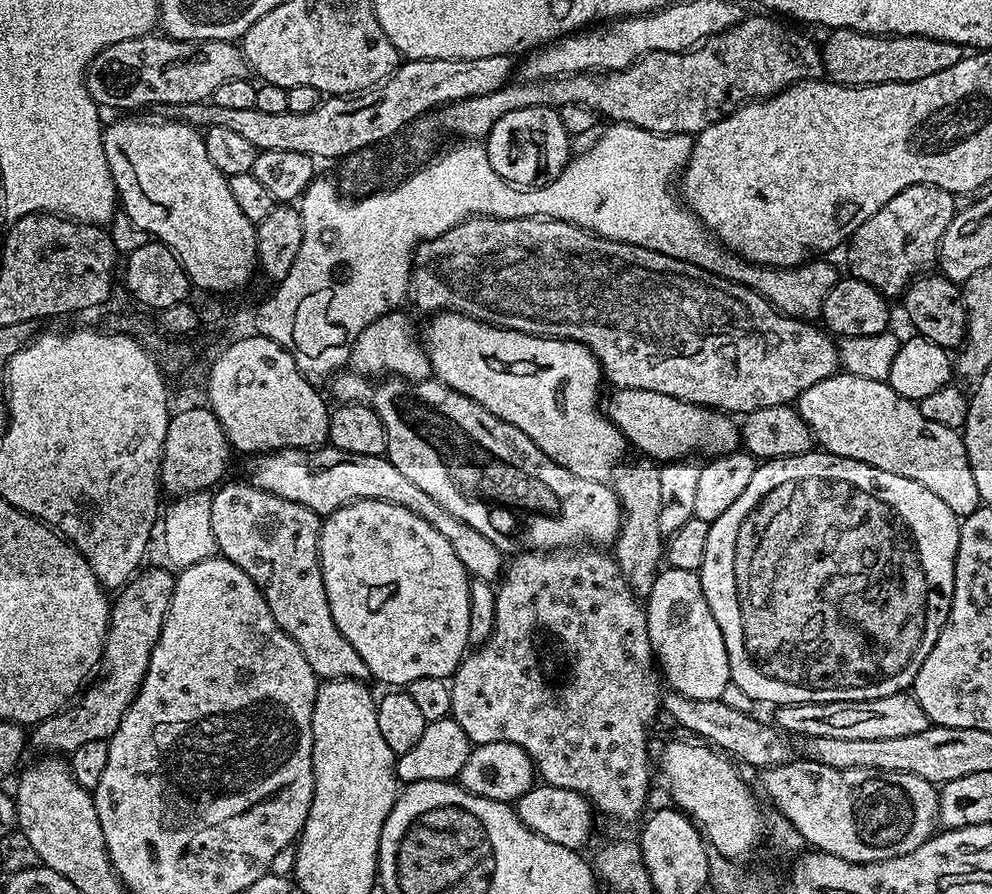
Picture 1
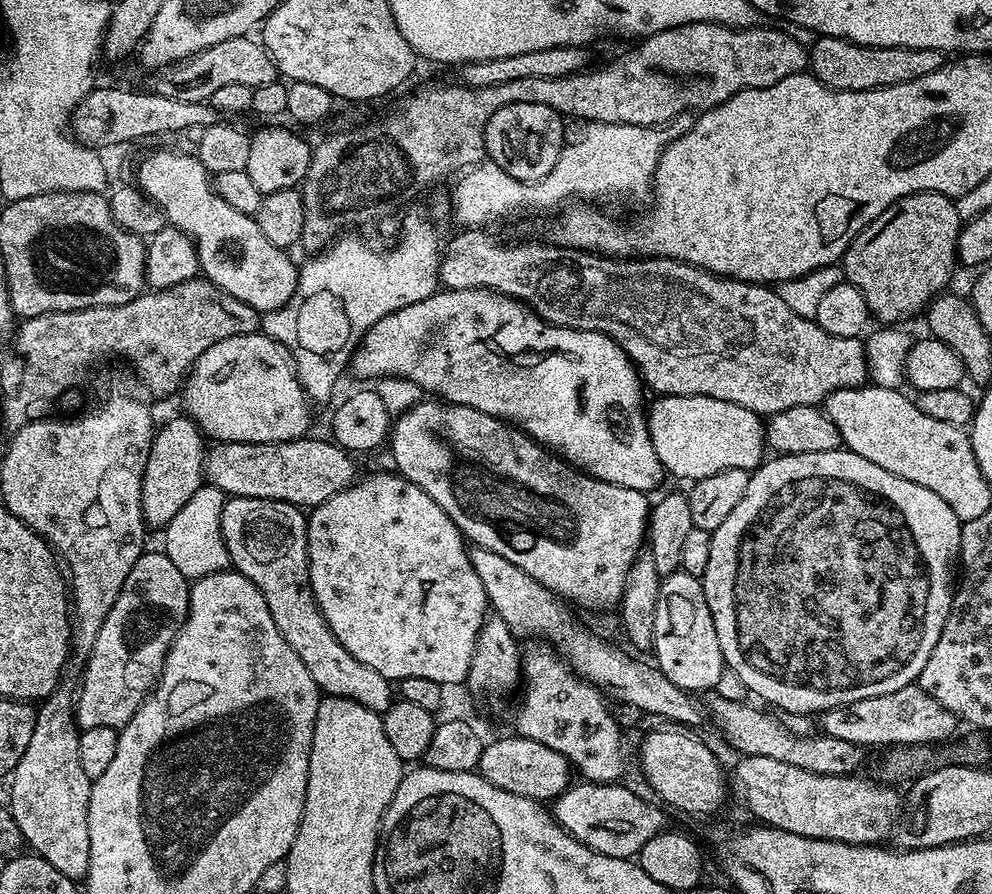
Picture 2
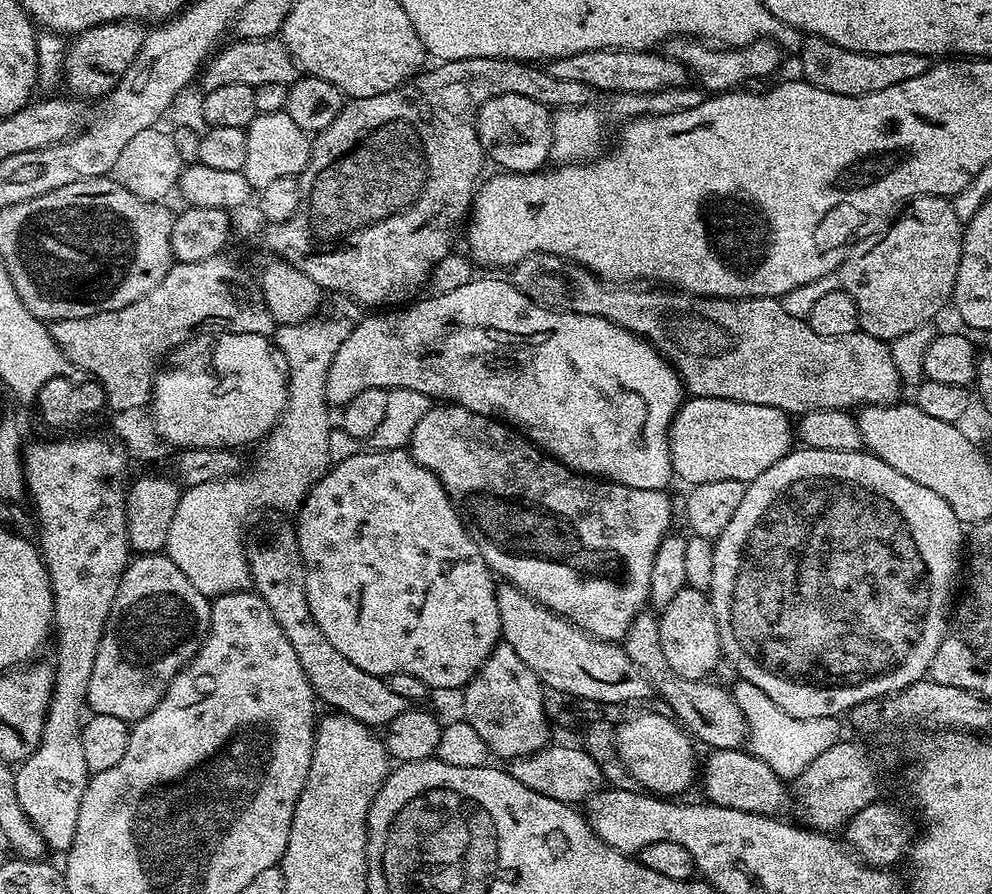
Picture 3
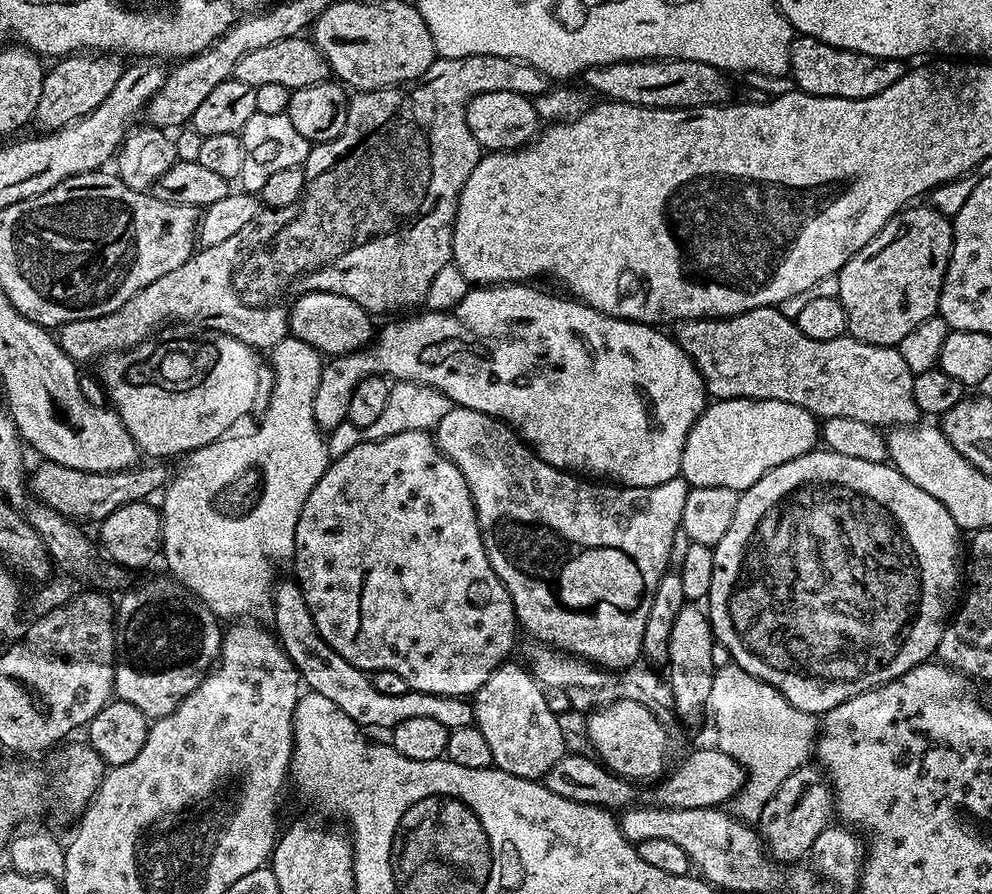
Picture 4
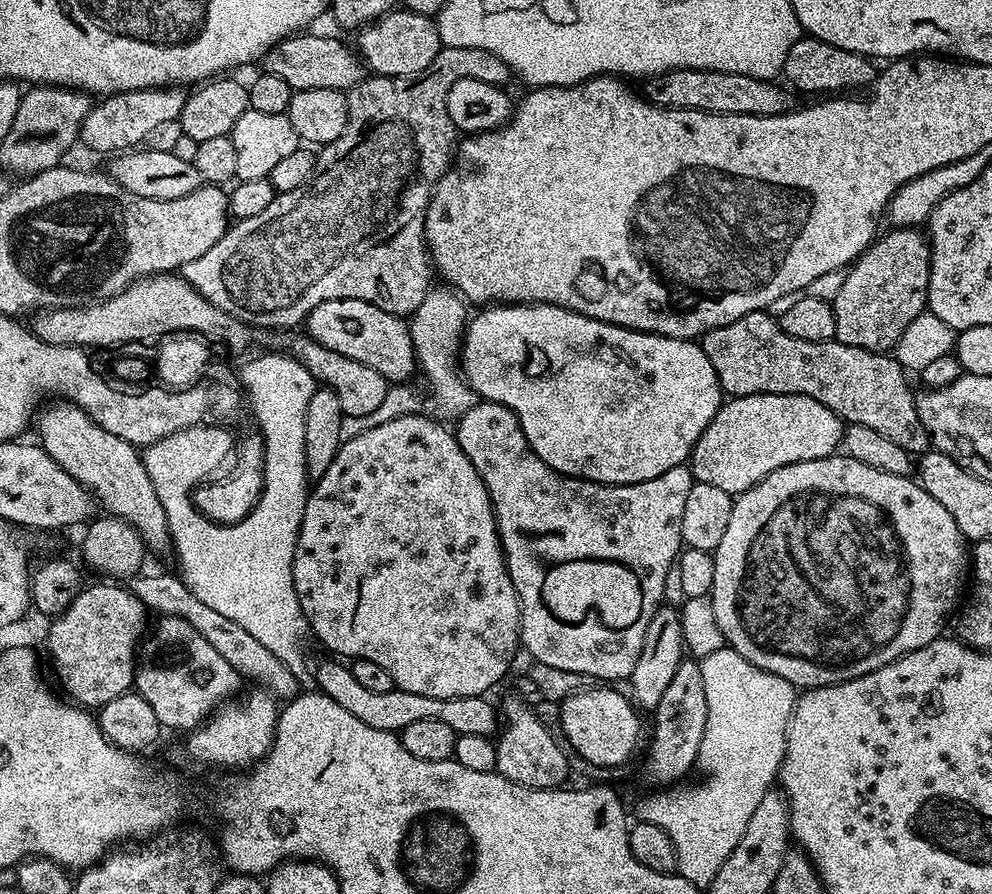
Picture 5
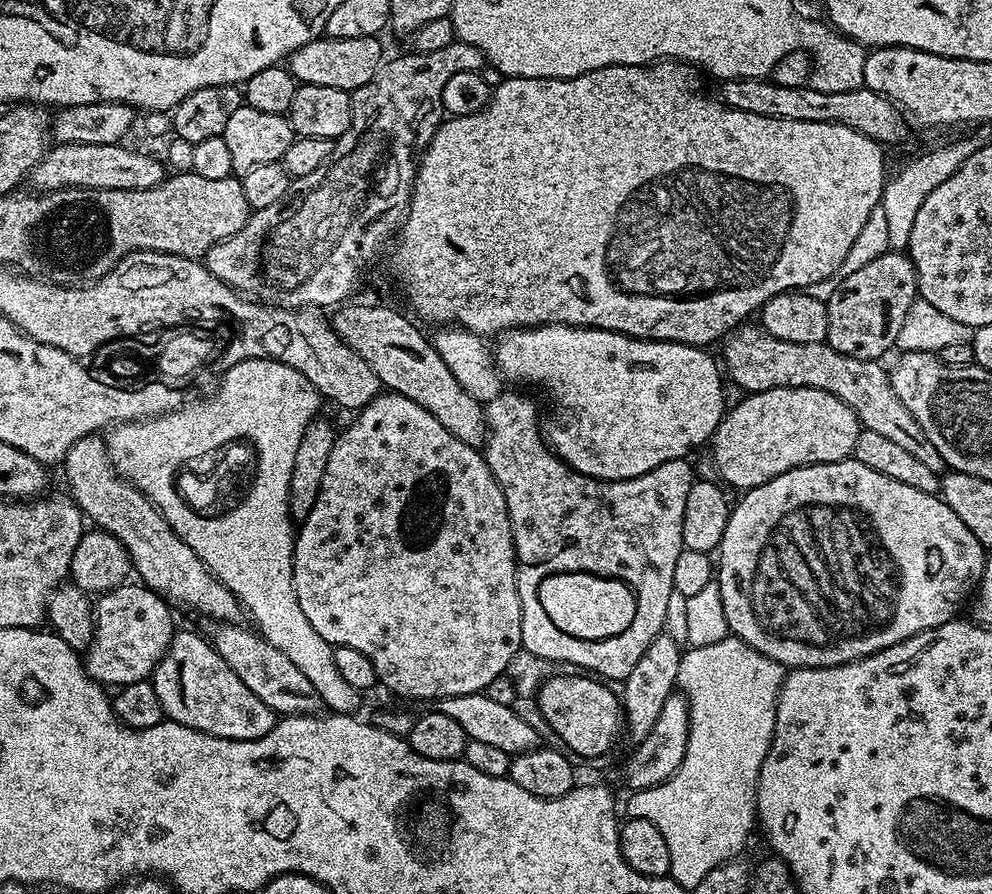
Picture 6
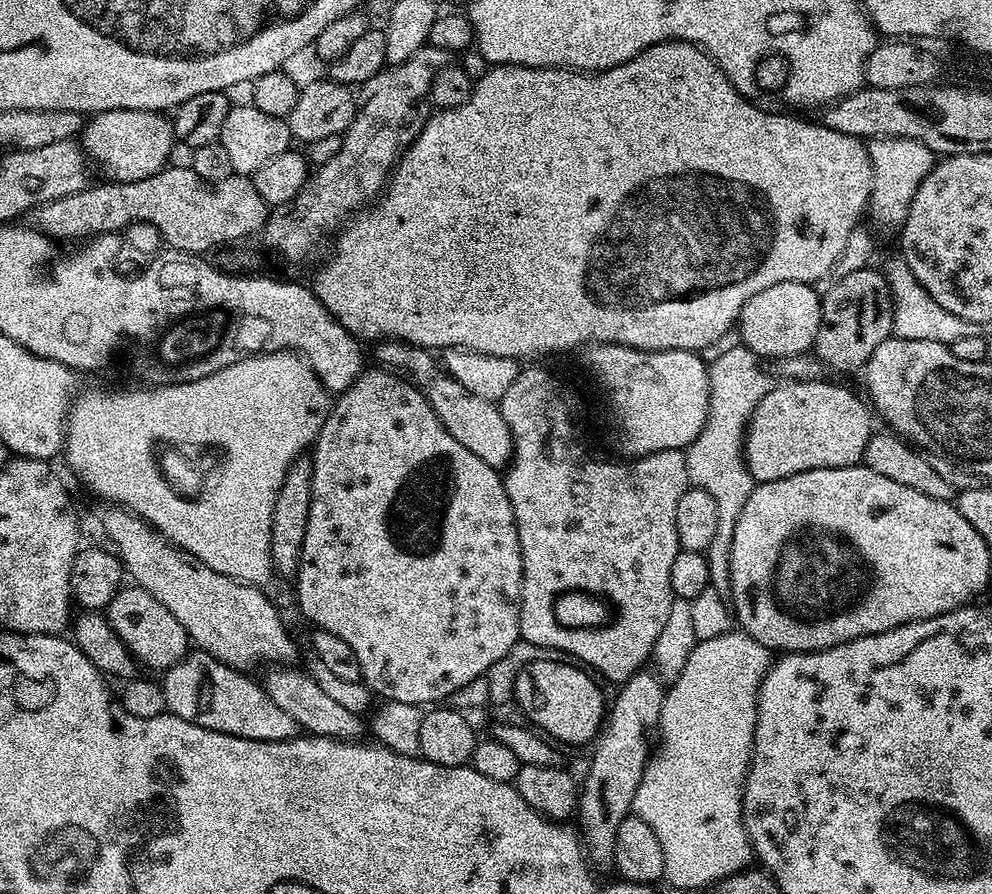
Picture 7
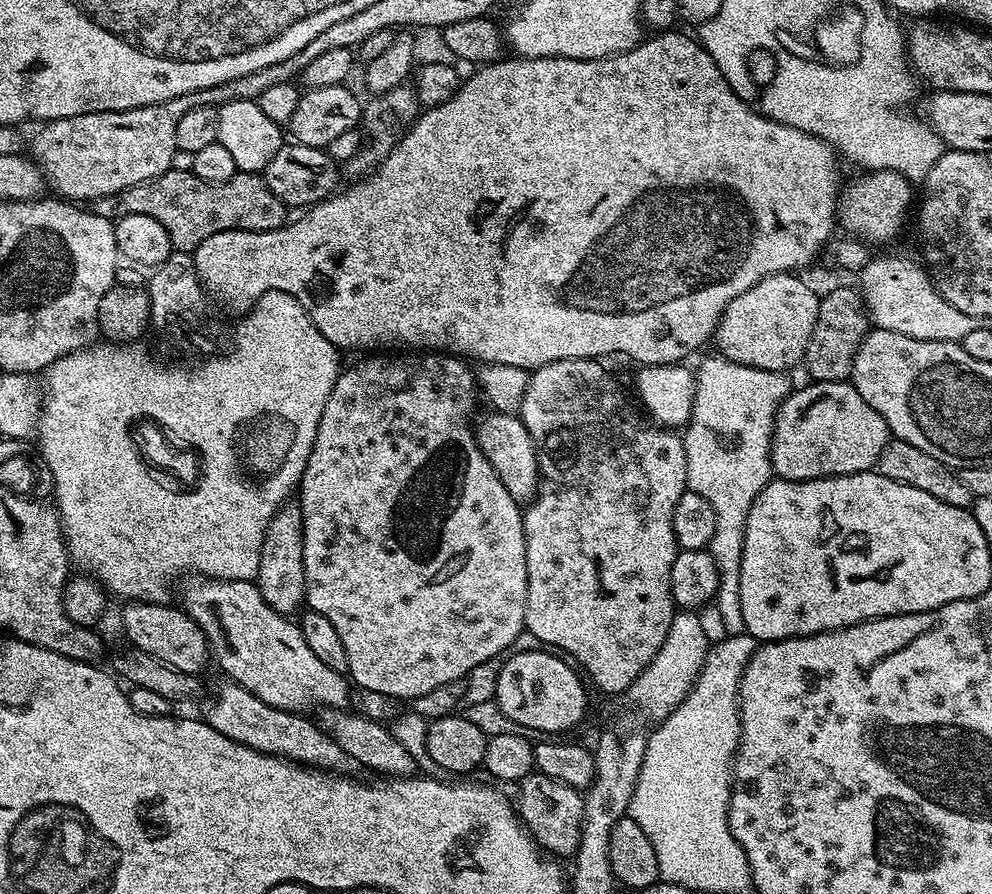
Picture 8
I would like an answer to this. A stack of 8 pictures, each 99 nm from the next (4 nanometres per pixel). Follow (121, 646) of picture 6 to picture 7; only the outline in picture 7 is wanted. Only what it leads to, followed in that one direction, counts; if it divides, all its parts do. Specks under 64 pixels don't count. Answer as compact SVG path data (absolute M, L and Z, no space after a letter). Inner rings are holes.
M135 586L121 587L116 597L109 602L106 615L110 626L116 631L116 637L143 667L145 664L148 668L167 670L190 651L188 631L182 622L178 622L178 618L174 618L174 614L170 614L170 610L166 610L166 606L162 606L162 602L158 602L158 598L146 590Z

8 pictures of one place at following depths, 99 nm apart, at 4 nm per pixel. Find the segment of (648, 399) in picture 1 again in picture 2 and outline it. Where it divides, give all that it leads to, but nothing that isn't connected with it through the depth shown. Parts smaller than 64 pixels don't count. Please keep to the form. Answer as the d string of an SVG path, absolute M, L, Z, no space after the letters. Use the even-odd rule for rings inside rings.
M657 395L655 399L653 404L651 401L646 412L648 433L654 454L658 454L658 462L662 462L665 473L669 477L677 476L680 480L695 482L702 478L710 478L710 474L718 474L727 468L746 470L751 473L764 463L766 459L765 421L755 412L746 410L746 406L734 406L734 402L722 402L722 398L705 396Z

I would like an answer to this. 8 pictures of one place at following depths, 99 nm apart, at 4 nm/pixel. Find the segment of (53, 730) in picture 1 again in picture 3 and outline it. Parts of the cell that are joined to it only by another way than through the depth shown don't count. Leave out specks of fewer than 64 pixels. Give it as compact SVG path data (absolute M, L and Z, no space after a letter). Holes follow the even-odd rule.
M140 554L135 558L129 559L128 567L125 568L120 579L118 594L114 598L114 606L110 610L104 633L100 639L98 654L94 658L94 670L90 674L90 686L88 687L87 707L89 709L92 708L91 711L95 714L111 714L116 718L122 718L129 722L141 720L146 714L150 714L150 710L154 710L154 706L158 706L158 702L164 696L164 691L168 689L168 684L196 656L196 651L200 649L208 633L211 613L212 606L209 597L200 593L200 588L194 586L194 582L190 578L186 578L186 574L182 574L182 570L178 570L178 566L174 566L174 562L168 555Z

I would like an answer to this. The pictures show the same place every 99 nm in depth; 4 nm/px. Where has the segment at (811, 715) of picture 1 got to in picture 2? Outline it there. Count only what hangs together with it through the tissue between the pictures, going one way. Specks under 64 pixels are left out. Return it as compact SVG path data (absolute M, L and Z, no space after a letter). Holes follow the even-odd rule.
M916 682L902 686L902 690L894 690L890 694L878 694L874 698L862 698L858 702L827 708L826 711L819 713L818 720L824 727L821 728L823 735L842 738L845 742L854 742L865 749L880 748L883 744L886 744L885 746L939 745L941 742L951 741L957 735L956 724L958 725L957 716L946 710L942 702L934 702L934 698L930 698L930 694L926 694L926 690L922 690Z

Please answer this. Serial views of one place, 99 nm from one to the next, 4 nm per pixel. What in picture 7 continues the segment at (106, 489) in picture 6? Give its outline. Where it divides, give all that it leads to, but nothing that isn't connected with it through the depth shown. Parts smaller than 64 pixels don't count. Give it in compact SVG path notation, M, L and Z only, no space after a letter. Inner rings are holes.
M104 506L100 512L100 524L108 535L107 543L120 557L120 563L123 564L131 583L135 587L146 590L154 598L158 598L158 602L162 602L162 606L166 606L166 610L170 610L170 614L174 614L174 618L182 622L182 626L188 631L189 641L197 649L209 652L215 660L220 660L226 666L237 670L252 670L248 668L254 667L255 664L284 666L295 661L292 659L296 656L296 644L292 641L292 636L288 633L279 610L272 605L271 598L264 593L267 591L261 590L255 584L246 584L243 580L218 574L218 570L208 566L197 556L183 552L178 545L166 539L142 517L123 506Z

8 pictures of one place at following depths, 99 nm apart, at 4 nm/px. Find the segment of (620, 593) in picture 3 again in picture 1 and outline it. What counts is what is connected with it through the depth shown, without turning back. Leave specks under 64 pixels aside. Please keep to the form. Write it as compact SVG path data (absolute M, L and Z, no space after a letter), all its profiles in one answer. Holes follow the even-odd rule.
M341 370L331 377L332 396L340 404L371 404L382 418L388 435L390 462L411 478L424 493L430 494L438 506L446 506L454 518L474 526L486 534L494 546L505 554L551 552L553 548L576 545L612 546L620 533L620 500L616 492L602 480L578 478L566 466L558 466L522 430L510 422L502 422L490 410L474 402L466 394L458 394L435 378L415 382L401 378L380 378L373 383L367 376L352 370Z

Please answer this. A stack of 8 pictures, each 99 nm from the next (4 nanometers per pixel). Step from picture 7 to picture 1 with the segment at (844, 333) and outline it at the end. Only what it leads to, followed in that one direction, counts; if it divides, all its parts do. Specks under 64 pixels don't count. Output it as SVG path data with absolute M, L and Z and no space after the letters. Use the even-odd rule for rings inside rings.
M925 184L910 186L902 190L902 194L894 194L894 198L890 198L890 202L886 202L886 206L878 210L878 214L866 218L866 222L858 226L858 230L848 241L846 251L848 251L848 264L852 267L851 275L874 286L874 290L878 290L886 298L899 297L913 280L927 273L931 269L928 267L933 267L937 263L942 236L958 211L956 200L957 197L953 193L938 186Z

